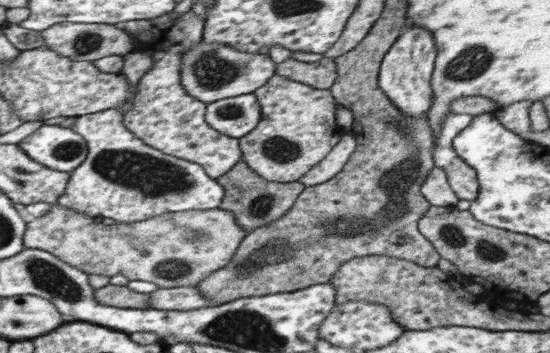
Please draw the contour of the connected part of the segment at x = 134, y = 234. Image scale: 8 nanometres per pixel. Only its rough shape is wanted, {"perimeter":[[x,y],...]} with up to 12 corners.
{"perimeter":[[55,204],[26,246],[91,274],[195,286],[247,232],[227,210],[105,225]]}

